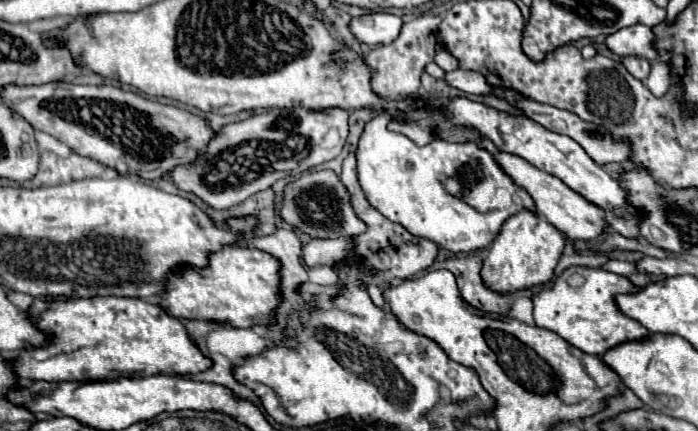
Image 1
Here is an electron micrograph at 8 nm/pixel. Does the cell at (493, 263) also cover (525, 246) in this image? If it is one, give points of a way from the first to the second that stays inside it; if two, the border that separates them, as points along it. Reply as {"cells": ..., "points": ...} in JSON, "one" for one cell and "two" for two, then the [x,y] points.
{"cells":"one","points":[[523,245]]}

